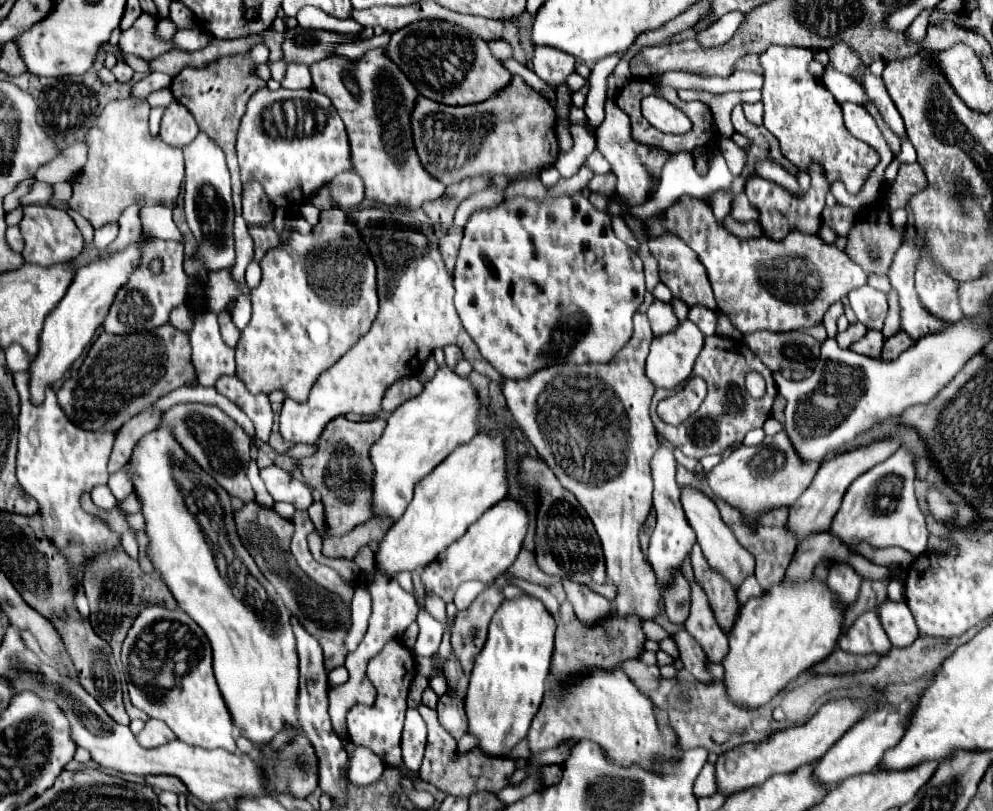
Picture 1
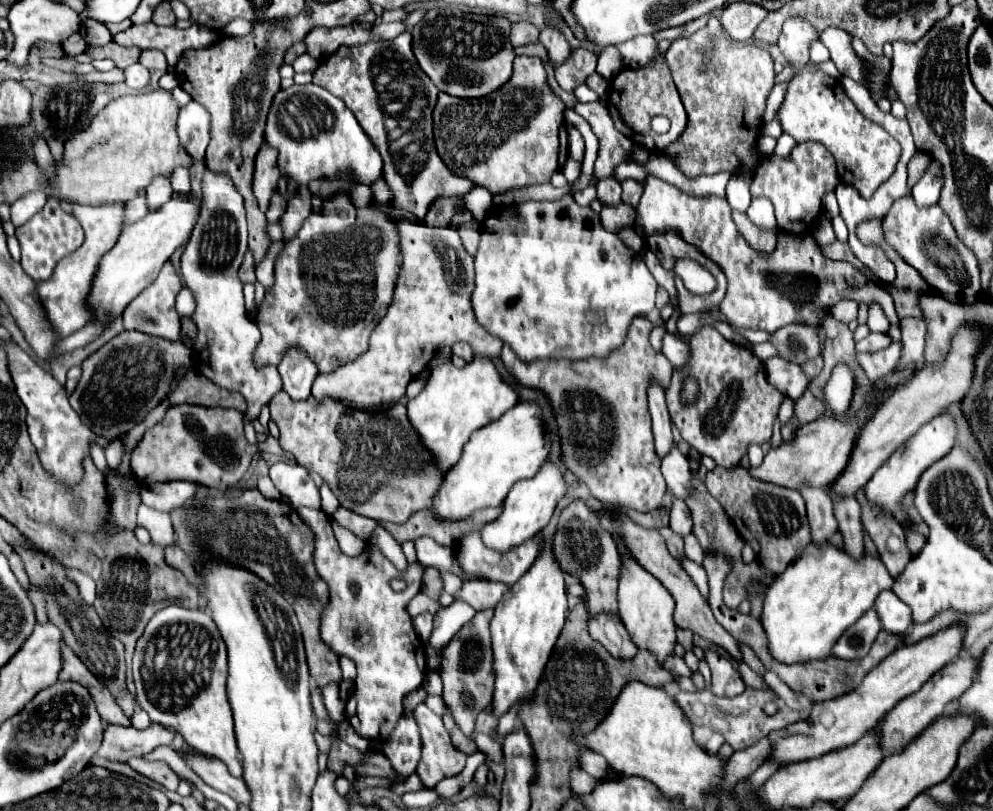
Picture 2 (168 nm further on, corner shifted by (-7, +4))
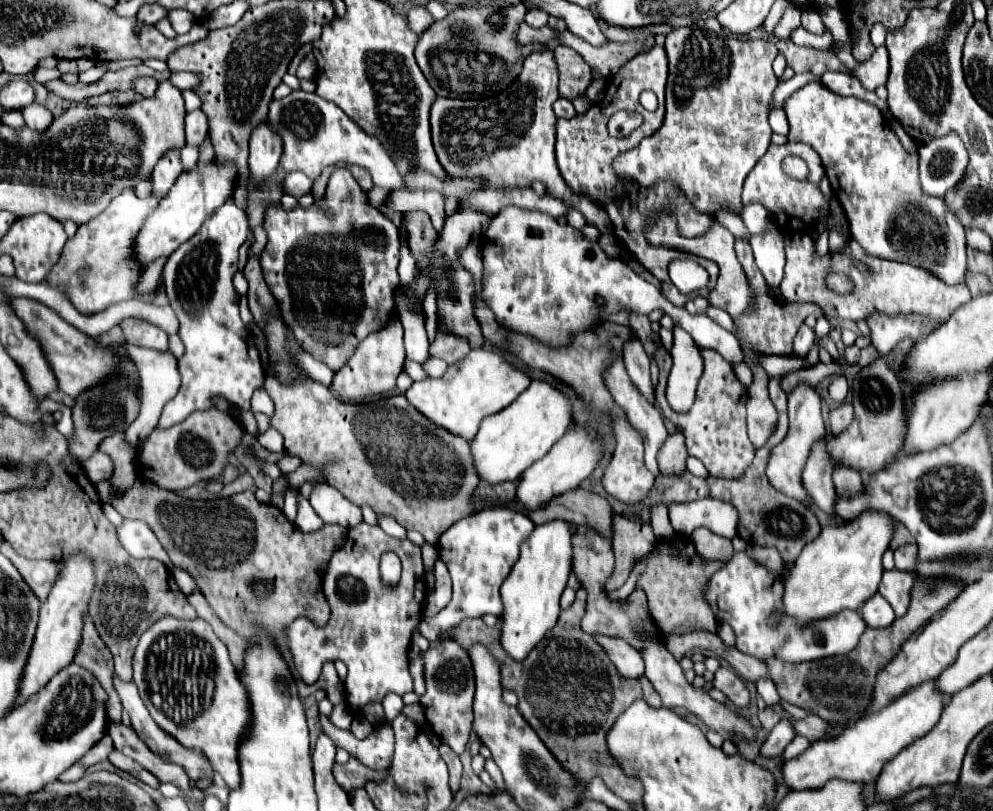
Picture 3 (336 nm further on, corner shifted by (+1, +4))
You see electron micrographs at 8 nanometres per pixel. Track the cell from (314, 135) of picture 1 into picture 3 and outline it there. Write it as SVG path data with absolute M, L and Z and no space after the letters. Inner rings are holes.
M292 90L286 98L282 100L272 100L270 102L270 112L268 112L268 124L272 124L272 130L284 140L284 152L280 158L280 166L284 172L304 172L308 178L318 178L320 172L326 166L334 166L338 162L344 164L356 164L372 174L372 182L378 188L388 188L388 190L438 190L446 198L456 198L460 200L466 192L482 188L480 182L476 180L466 180L466 178L452 178L448 182L440 182L434 176L412 170L404 178L398 174L388 150L370 134L366 134L352 118L346 116L346 112L328 102L326 98L318 96L316 92L304 92L304 90Z

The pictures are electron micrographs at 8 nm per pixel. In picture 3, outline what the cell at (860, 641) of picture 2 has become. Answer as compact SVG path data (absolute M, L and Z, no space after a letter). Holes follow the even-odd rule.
M738 552L732 556L732 560L720 568L708 584L706 590L706 600L710 602L716 620L718 622L728 622L734 632L736 632L736 648L752 654L760 660L778 656L786 662L804 662L804 660L820 660L828 656L838 656L838 654L848 654L852 648L856 648L862 632L866 630L864 620L860 618L858 612L844 610L836 616L830 616L826 620L814 622L806 628L798 628L794 620L784 618L780 626L772 628L768 626L768 616L780 608L782 600L782 582L784 576L788 574L788 566L784 572L772 572L766 570L764 566L752 562L746 552Z

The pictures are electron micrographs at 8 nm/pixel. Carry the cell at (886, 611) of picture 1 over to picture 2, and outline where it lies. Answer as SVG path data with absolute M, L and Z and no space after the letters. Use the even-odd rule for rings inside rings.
M890 590L880 592L874 610L882 622L882 628L892 634L906 634L912 628L912 612L904 602Z

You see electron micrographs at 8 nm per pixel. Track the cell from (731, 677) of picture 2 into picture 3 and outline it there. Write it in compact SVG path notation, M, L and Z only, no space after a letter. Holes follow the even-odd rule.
M718 668L716 674L714 674L714 688L724 692L736 706L740 708L748 708L748 702L750 702L750 694L746 690L746 686L742 684L740 676L730 670L730 668Z

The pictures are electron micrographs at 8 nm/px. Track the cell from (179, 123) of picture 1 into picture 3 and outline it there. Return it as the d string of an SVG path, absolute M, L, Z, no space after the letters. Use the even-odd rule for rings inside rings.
M192 110L186 114L184 120L186 128L186 144L188 146L200 146L208 134L208 120L202 110Z

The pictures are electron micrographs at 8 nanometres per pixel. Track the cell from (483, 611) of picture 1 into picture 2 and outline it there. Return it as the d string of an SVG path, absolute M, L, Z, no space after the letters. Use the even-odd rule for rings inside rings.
M492 608L478 612L472 622L468 622L454 638L452 642L444 648L442 652L442 668L440 668L440 678L444 684L444 702L448 706L448 712L452 714L456 726L462 730L466 738L472 736L474 732L474 722L476 716L492 702L492 692L494 692L494 668L492 668L492 646L490 646L490 632L488 632L488 622L492 620ZM470 694L472 702L466 704L464 696Z

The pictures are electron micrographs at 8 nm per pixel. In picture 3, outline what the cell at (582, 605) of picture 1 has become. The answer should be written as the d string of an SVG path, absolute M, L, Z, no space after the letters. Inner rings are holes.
M594 634L594 640L604 648L608 658L614 662L618 672L626 678L638 678L644 674L644 662L636 648L626 644L626 640Z

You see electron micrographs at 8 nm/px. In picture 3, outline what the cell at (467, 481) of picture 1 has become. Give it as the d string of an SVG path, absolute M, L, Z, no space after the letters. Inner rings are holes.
M532 382L508 408L482 420L478 434L470 442L472 464L476 466L478 478L490 486L516 480L564 436L570 426L570 414L570 400L562 392L546 382Z

